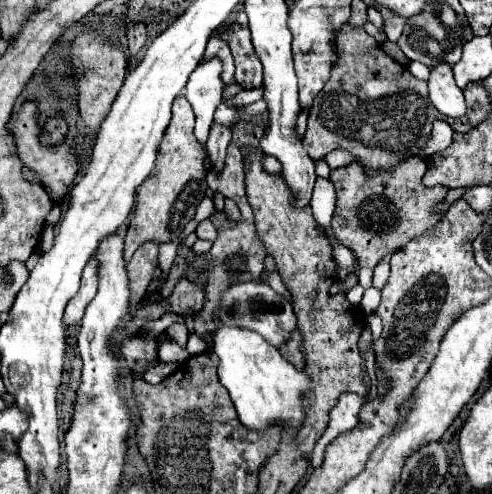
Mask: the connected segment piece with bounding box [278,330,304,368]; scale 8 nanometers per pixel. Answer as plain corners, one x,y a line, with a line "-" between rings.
294,330
292,336
284,342
284,346
278,346
280,354
284,354
284,358
290,360
296,368
304,368
304,360
302,360
302,352
300,352
300,340
302,340
302,336
298,334
298,330

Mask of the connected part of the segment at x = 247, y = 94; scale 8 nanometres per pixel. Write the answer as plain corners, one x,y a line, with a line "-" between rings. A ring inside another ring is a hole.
263,85
260,88
244,90
234,96
232,102
235,107
244,107
262,99
264,92

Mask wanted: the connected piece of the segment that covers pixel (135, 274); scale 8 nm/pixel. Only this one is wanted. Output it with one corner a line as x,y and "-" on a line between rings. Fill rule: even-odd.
142,244
132,260
126,264
126,272
128,272
128,288
130,288
130,310
134,306
138,306
138,302
142,300
142,296
146,294
146,288
152,280
154,268
158,266
158,244

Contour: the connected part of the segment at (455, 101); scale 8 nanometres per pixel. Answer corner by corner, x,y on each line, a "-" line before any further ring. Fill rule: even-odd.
436,64
430,68
428,90
432,104
446,116
458,118
466,112
466,102
462,90
456,86
450,64

